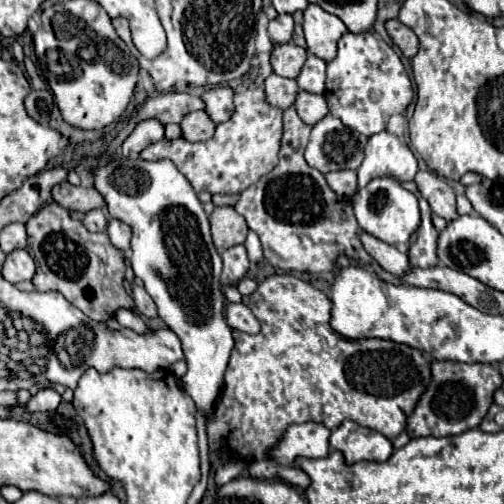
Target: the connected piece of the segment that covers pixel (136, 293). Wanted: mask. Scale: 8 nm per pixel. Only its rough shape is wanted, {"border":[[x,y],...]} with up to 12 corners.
{"border":[[133,285],[135,311],[145,317],[157,315],[155,303],[143,287]]}

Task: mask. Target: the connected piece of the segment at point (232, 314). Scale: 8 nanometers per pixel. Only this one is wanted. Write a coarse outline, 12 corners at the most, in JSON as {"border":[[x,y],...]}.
{"border":[[229,303],[231,329],[259,333],[257,317],[243,303]]}

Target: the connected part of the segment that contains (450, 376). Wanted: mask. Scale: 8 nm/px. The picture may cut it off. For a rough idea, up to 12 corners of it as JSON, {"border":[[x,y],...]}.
{"border":[[431,361],[409,437],[479,427],[503,377],[491,363]]}

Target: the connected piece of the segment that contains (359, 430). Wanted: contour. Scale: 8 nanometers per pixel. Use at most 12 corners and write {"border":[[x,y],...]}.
{"border":[[343,421],[329,443],[349,465],[383,462],[393,453],[385,435]]}

